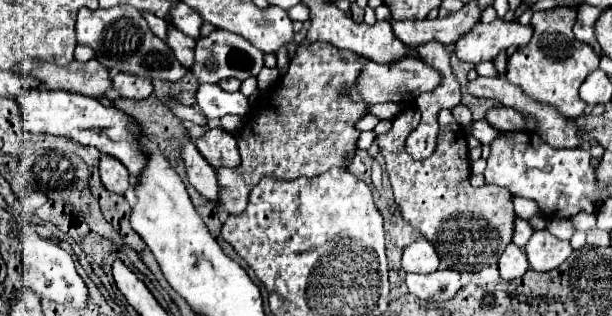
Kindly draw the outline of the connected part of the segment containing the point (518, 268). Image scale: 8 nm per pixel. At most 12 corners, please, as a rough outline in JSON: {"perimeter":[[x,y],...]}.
{"perimeter":[[508,244],[498,260],[504,280],[528,270],[524,250]]}

